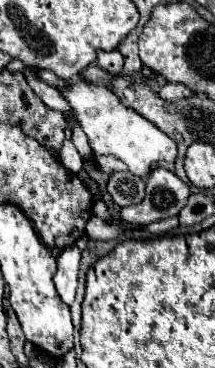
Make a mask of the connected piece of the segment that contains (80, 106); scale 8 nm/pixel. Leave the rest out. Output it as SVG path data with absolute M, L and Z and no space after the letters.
M80 77L78 81L66 85L64 89L58 89L58 91L68 101L74 117L78 119L84 133L88 135L92 155L96 155L96 157L114 155L120 161L124 161L128 165L128 171L140 179L144 179L152 173L154 163L158 163L158 161L174 163L176 161L176 155L178 155L176 143L164 131L160 131L154 123L144 119L134 109L126 107L120 101L120 97L114 95L112 89L90 83L84 77Z

